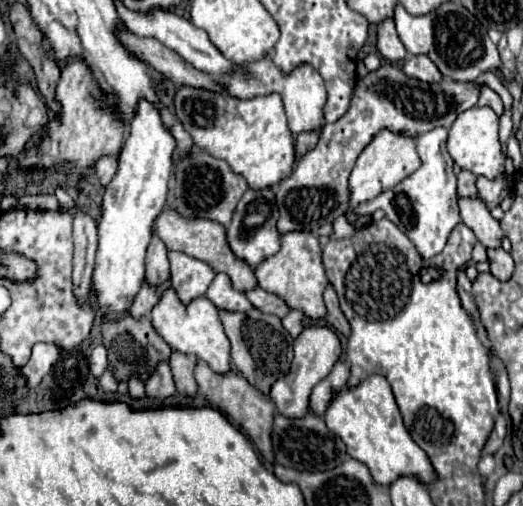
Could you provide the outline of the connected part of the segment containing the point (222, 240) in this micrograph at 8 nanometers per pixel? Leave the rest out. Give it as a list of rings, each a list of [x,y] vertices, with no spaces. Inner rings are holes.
[[[165,209],[157,221],[155,221],[155,231],[157,235],[163,239],[163,243],[167,245],[167,249],[173,251],[181,251],[187,253],[195,259],[207,261],[215,271],[223,271],[231,277],[231,283],[237,291],[251,291],[257,287],[257,279],[255,273],[251,269],[251,265],[239,257],[235,257],[235,253],[231,251],[229,243],[227,243],[227,233],[225,227],[217,221],[207,221],[207,219],[185,219],[179,213],[175,213],[175,209]]]

